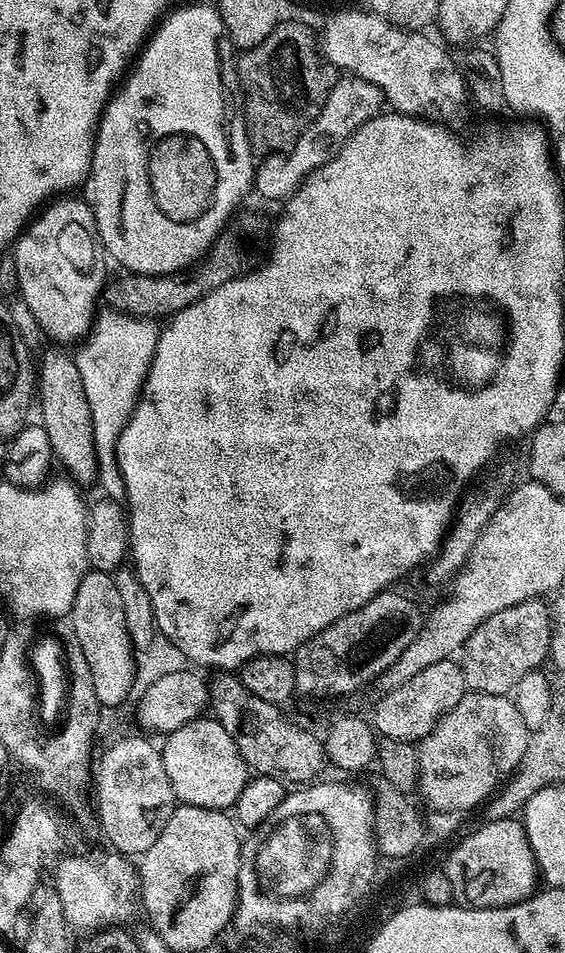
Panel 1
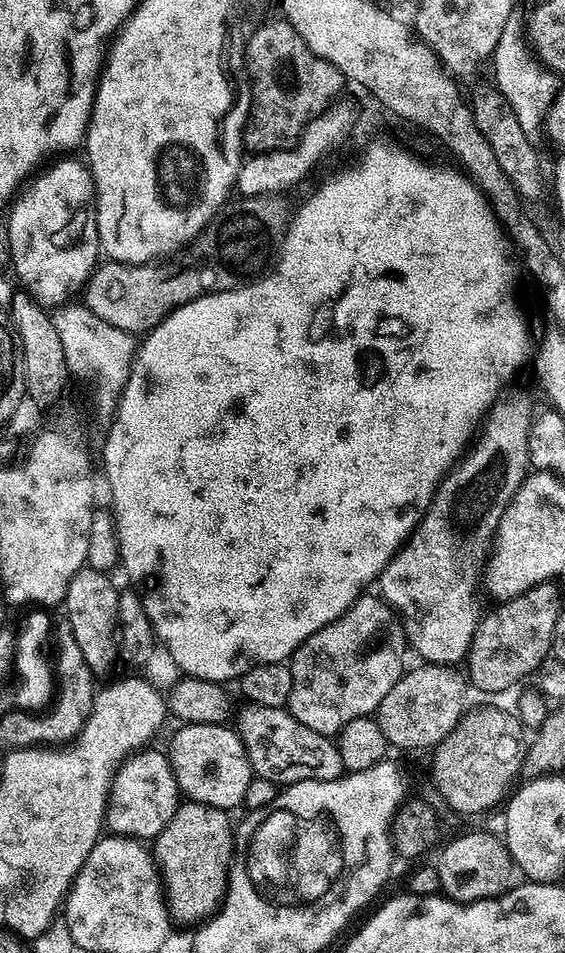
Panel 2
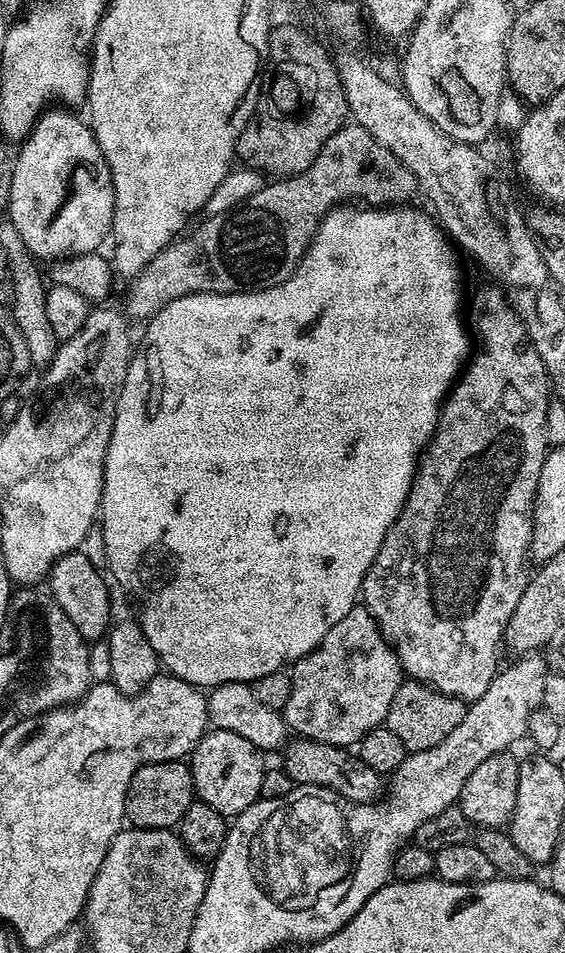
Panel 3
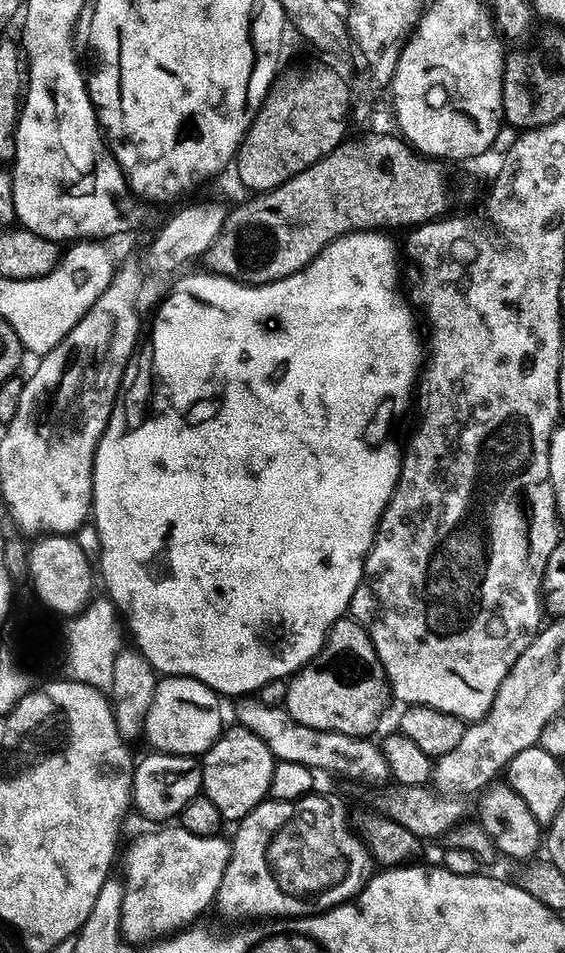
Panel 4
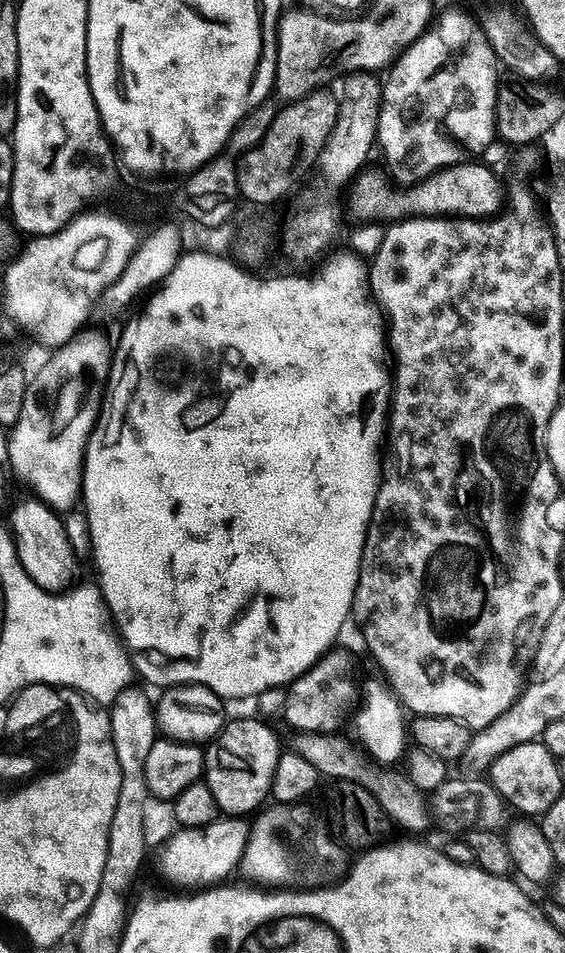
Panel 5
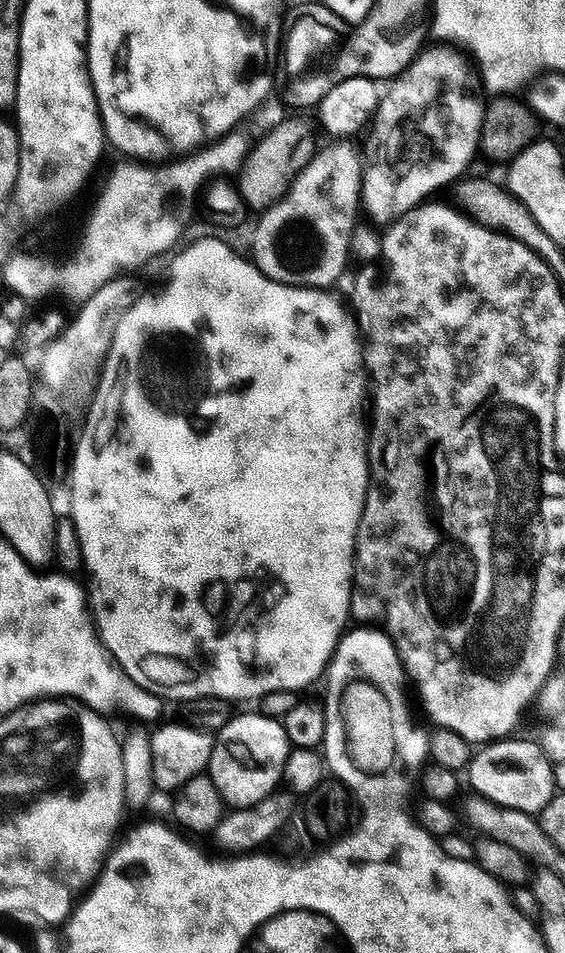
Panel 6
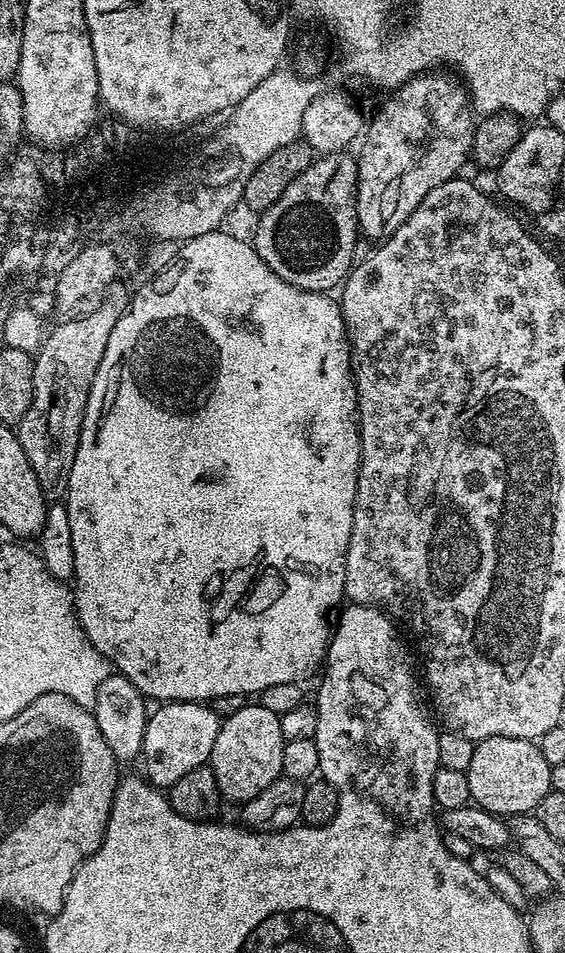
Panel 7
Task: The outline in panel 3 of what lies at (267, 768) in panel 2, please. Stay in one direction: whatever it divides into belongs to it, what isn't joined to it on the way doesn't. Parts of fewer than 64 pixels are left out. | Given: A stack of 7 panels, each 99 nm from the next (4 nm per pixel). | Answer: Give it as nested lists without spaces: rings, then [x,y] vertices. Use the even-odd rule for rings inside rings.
[[[296,738],[283,749],[282,767],[293,785],[309,784],[312,787],[309,789],[323,790],[355,804],[371,804],[379,801],[386,792],[385,777],[370,766],[366,766],[366,762],[362,762],[359,755],[352,753],[351,756],[350,753],[348,748],[336,748],[332,744],[323,744],[317,740]]]

